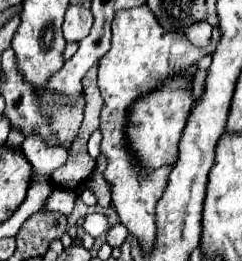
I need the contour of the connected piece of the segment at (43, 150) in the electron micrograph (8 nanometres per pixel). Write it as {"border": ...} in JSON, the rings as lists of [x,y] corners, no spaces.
{"border":[[[27,135],[23,141],[23,153],[33,165],[33,175],[51,177],[57,167],[63,167],[69,159],[67,143],[49,143],[43,135]]]}

